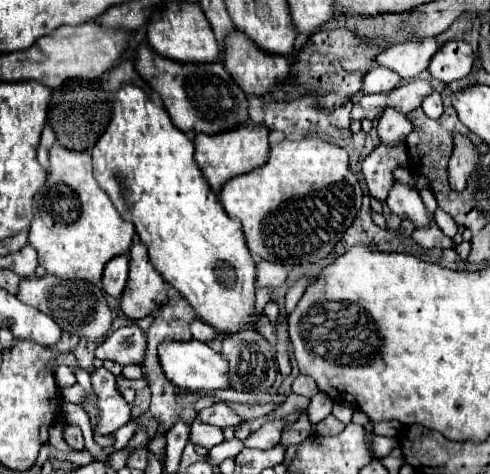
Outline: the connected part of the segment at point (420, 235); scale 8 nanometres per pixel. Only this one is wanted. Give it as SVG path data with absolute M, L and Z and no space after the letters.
M435 222L432 223L432 226L415 229L413 231L413 239L425 249L431 249L431 247L453 247L453 241L439 229Z

